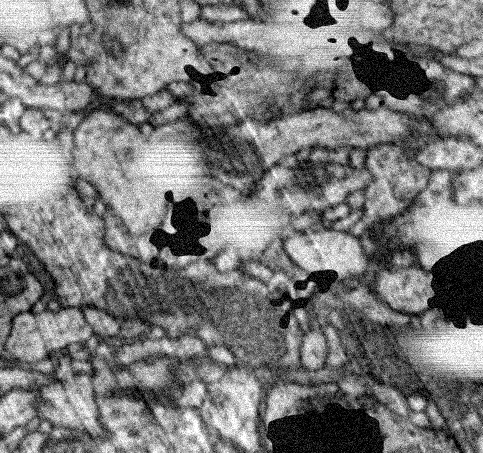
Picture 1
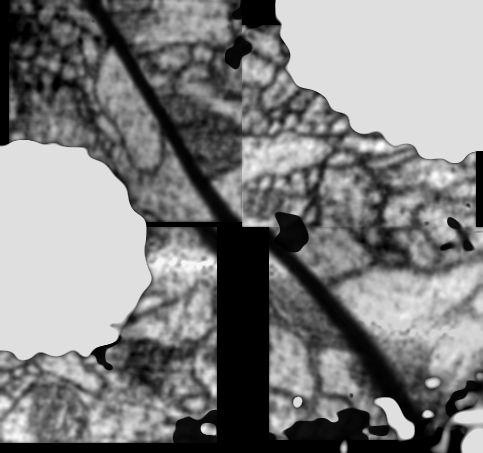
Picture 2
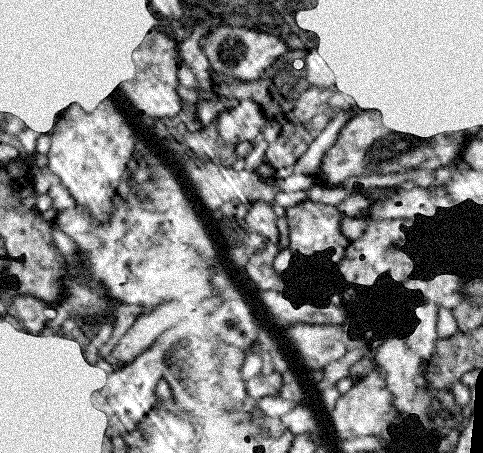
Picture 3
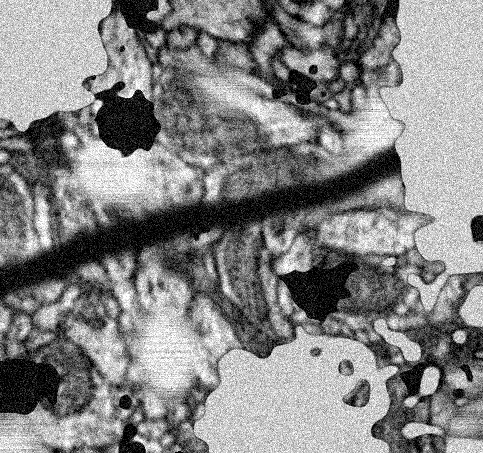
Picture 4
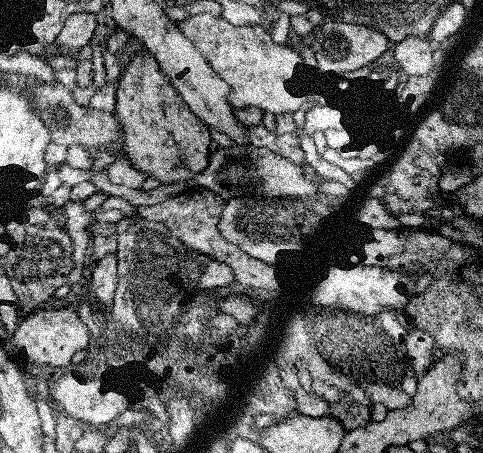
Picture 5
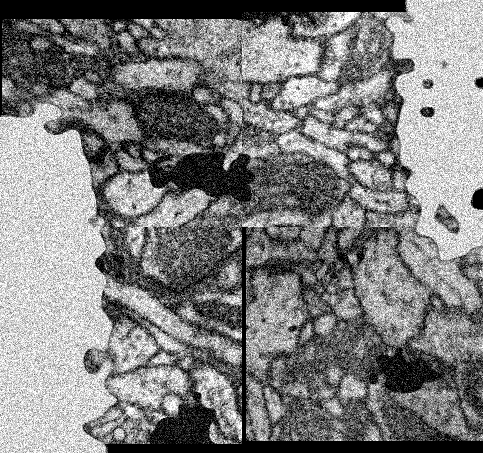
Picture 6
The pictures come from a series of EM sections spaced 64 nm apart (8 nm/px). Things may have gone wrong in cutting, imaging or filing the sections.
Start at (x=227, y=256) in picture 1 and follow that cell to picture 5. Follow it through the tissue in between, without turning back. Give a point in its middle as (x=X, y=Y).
(x=241, y=310)

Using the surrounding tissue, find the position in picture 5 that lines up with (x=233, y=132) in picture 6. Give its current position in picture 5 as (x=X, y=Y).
(x=424, y=376)

